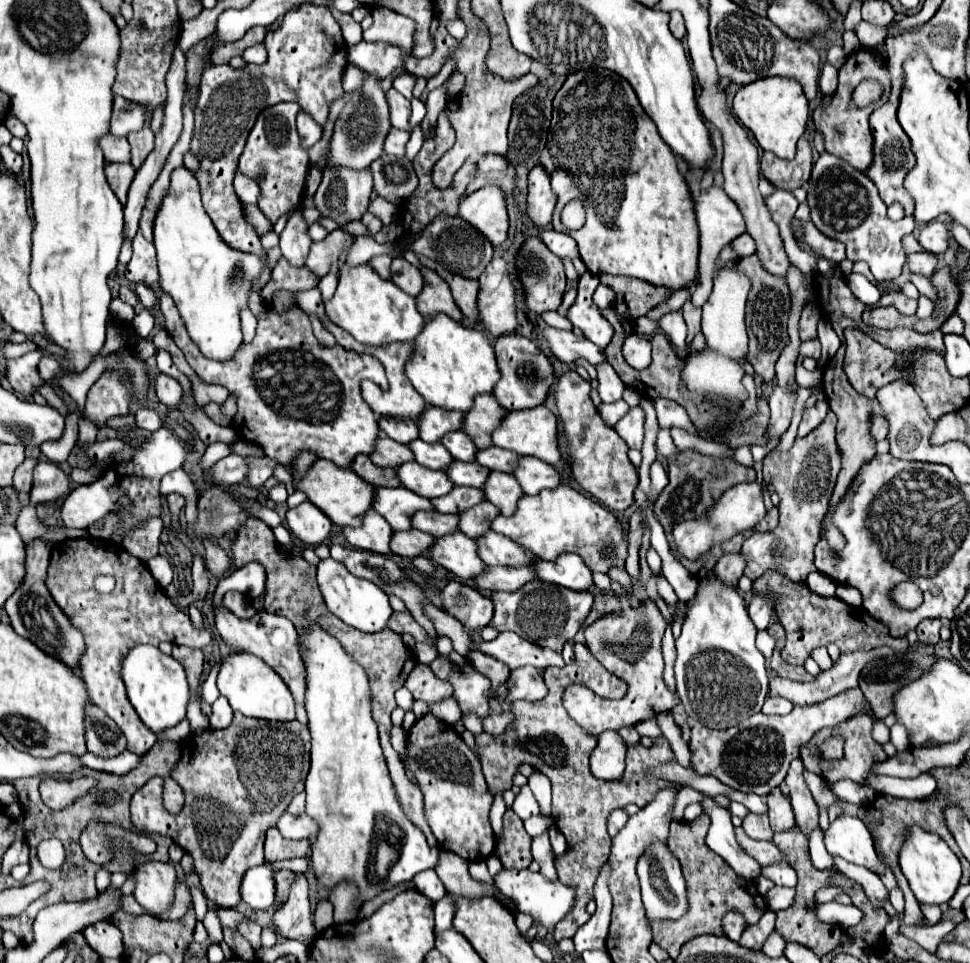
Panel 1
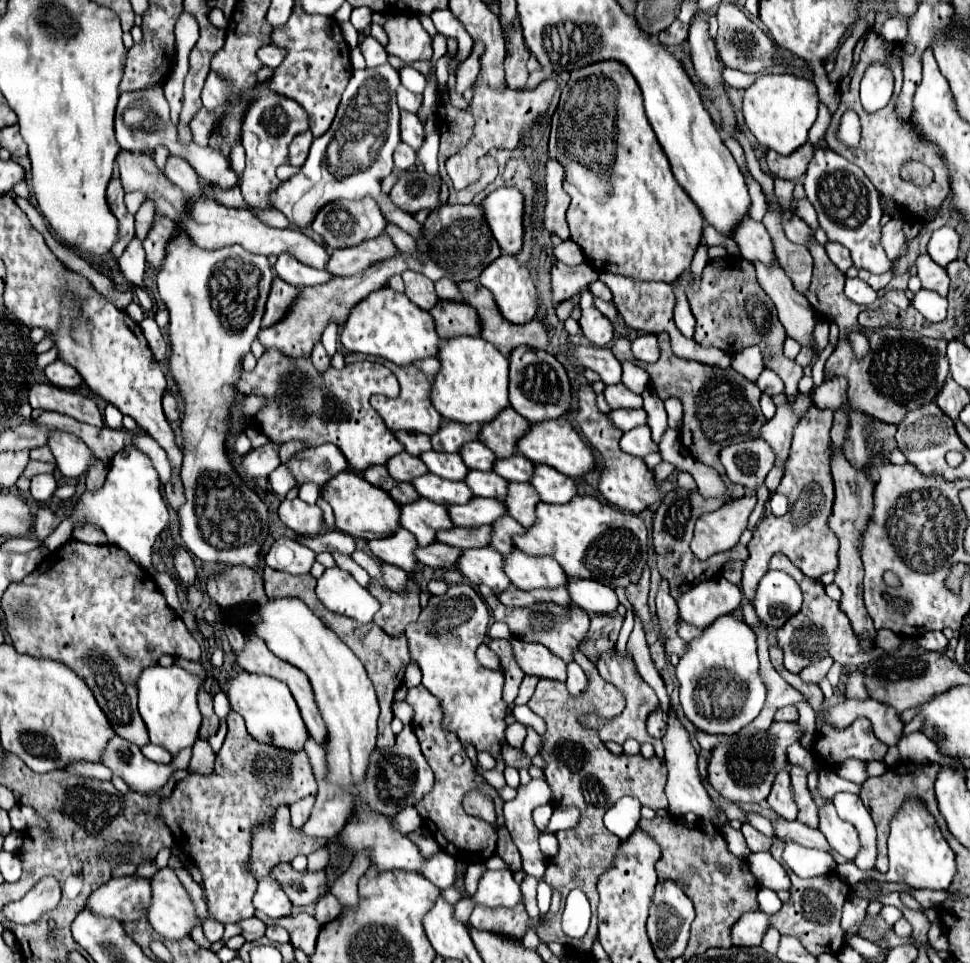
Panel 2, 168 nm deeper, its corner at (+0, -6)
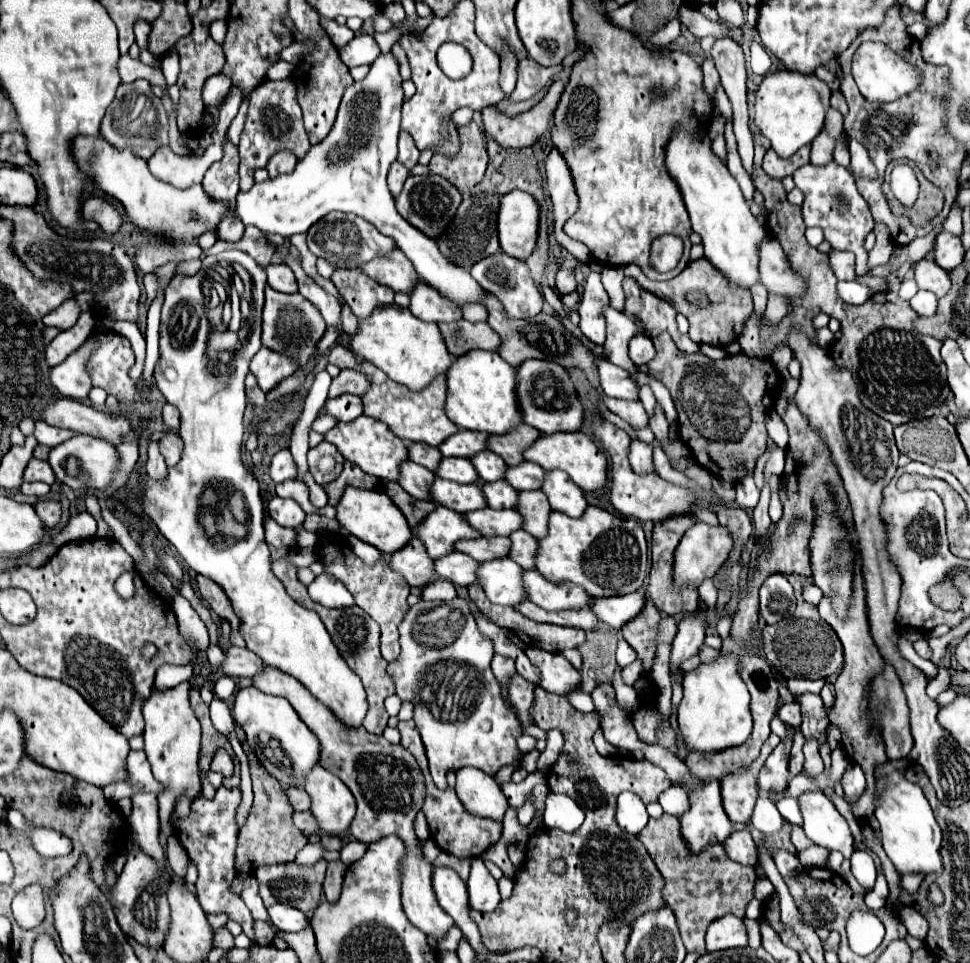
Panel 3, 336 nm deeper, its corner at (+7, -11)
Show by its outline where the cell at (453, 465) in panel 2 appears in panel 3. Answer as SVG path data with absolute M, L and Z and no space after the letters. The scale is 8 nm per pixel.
M442 458L436 472L438 478L446 478L446 480L454 480L458 484L472 484L478 480L476 472L472 470L470 460L466 458Z

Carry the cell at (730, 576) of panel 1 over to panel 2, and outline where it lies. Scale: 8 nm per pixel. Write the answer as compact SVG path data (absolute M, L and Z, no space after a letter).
M723 577L697 583L677 601L681 619L697 629L707 629L717 617L733 613L739 607L739 603L739 587Z

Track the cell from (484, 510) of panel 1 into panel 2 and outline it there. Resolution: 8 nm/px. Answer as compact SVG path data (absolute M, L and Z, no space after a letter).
M505 515L503 519L497 519L493 525L493 539L491 547L497 549L501 555L507 555L509 551L515 549L513 537L523 535L527 529L523 529L511 515Z

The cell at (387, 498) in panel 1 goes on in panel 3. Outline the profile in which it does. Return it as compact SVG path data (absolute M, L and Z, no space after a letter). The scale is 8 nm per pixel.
M438 506L430 512L416 528L412 528L432 558L440 558L452 552L452 544L462 538L478 538L480 534L466 524L462 514L456 514L450 508Z

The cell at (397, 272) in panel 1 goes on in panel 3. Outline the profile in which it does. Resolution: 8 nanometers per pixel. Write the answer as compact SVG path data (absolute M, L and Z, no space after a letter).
M416 284L410 292L408 310L424 322L454 322L460 320L460 310L454 302L440 296L426 284Z

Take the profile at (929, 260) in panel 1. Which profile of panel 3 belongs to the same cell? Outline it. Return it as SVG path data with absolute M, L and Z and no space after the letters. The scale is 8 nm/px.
M920 260L916 264L916 282L918 288L934 292L938 298L942 298L950 290L950 278L948 272L942 270L936 262L932 260Z

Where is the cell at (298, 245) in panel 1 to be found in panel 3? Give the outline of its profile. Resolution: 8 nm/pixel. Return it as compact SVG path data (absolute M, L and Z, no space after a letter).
M270 264L266 268L268 274L268 284L278 290L278 292L286 292L286 294L294 294L298 292L298 284L294 274L290 272L290 268L286 264Z

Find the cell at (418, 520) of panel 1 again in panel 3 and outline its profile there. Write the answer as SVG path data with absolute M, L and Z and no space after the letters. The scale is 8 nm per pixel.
M490 536L490 538L474 538L474 540L458 540L454 544L454 548L458 552L464 552L468 556L472 556L478 562L486 562L486 560L494 560L494 558L504 558L508 554L510 548L510 540L508 538L498 538L498 536Z

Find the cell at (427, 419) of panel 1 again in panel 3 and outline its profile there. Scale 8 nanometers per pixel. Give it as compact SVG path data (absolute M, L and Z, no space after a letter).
M458 430L456 434L452 434L450 438L446 438L438 450L442 452L442 456L462 456L462 458L470 458L476 452L486 448L486 432L474 432L474 430Z

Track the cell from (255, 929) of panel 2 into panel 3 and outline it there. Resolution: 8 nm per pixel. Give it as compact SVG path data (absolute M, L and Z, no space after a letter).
M258 920L254 922L254 944L268 946L274 936L276 936L276 932L272 926L268 926L266 922L258 922Z

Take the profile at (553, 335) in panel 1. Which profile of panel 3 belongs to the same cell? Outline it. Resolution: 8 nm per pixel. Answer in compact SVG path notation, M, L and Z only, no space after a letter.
M596 358L596 366L598 366L598 374L600 374L600 384L602 384L602 390L606 396L638 400L638 390L626 370L614 366L606 358Z

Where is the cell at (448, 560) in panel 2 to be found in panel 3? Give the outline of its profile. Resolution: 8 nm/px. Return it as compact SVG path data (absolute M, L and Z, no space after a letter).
M450 552L448 556L434 560L434 572L458 586L470 586L478 582L476 568L478 568L478 562L460 552Z

